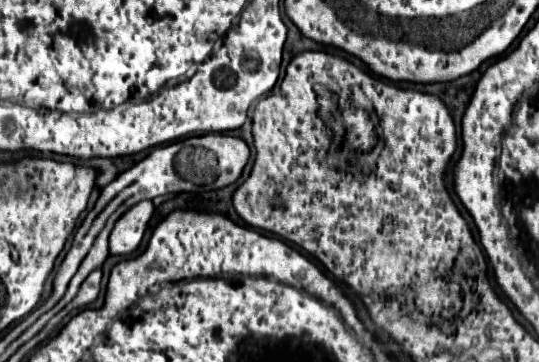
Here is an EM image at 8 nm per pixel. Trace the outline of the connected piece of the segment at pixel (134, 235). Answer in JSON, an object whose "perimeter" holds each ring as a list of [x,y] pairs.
{"perimeter":[[[140,201],[134,207],[130,207],[114,225],[110,235],[110,255],[130,255],[138,249],[146,225],[152,217],[154,205],[152,201]]]}

